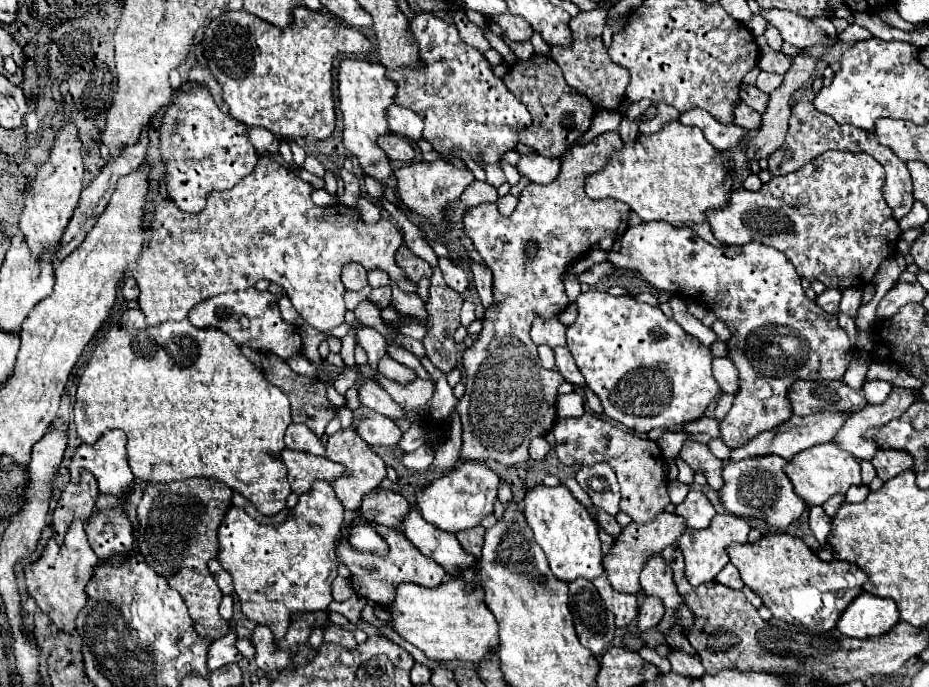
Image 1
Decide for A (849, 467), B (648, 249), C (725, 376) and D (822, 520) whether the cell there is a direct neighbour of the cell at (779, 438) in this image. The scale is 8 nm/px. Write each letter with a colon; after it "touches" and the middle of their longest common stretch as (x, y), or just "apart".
A: touches (809, 447)
B: touches (762, 432)
C: apart
D: apart

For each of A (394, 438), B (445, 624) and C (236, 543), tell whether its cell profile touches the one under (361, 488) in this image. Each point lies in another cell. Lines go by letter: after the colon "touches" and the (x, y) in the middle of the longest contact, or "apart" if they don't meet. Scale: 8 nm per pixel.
A: touches (361, 436)
B: apart
C: touches (337, 496)

